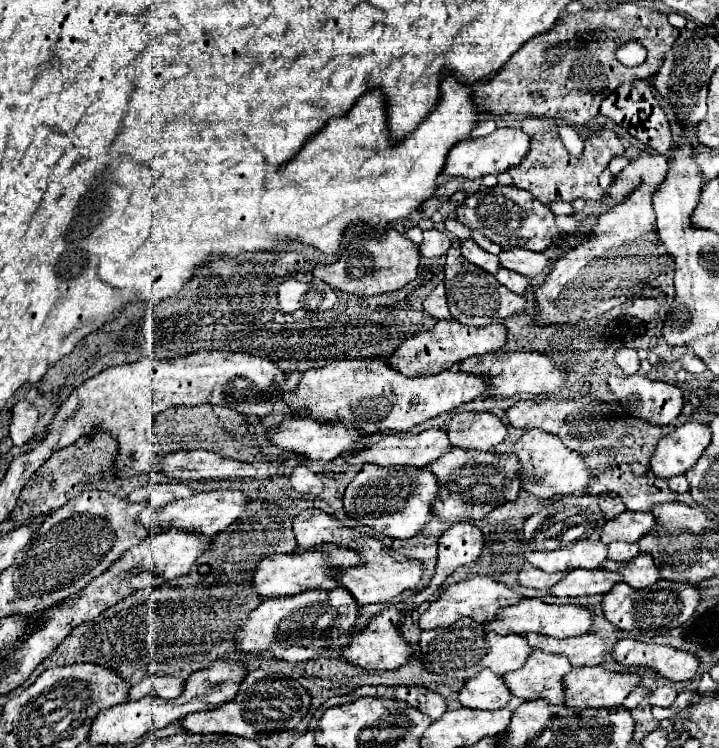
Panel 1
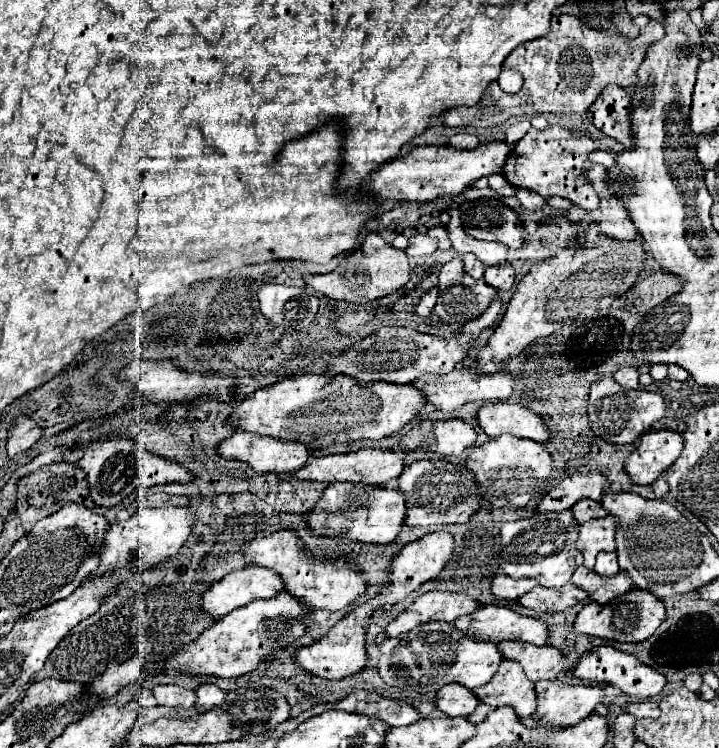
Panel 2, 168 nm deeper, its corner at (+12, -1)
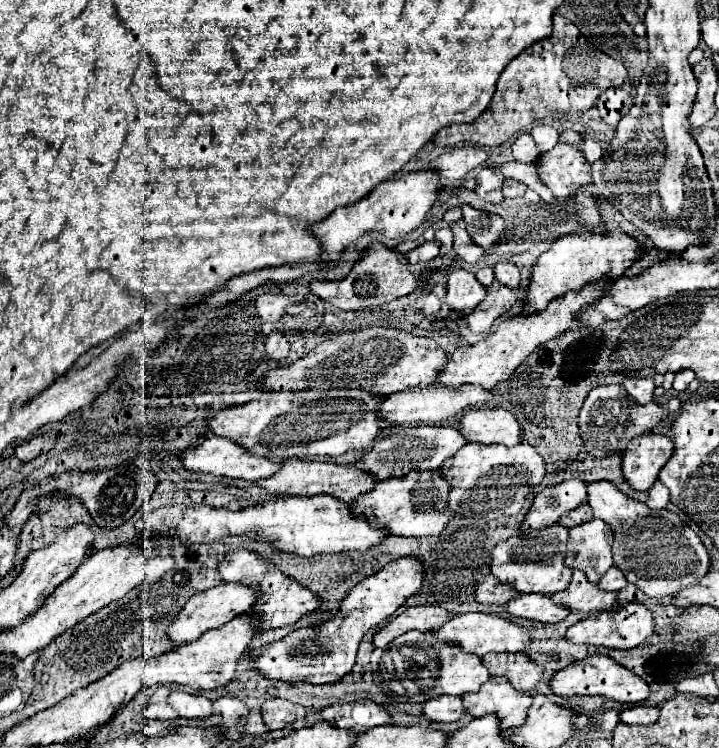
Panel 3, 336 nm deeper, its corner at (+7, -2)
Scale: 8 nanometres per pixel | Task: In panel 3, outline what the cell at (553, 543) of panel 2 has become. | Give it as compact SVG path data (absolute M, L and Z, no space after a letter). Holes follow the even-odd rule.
M553 524L549 530L537 530L537 534L527 536L519 534L497 544L491 552L491 574L501 584L509 584L521 594L555 594L565 590L569 584L569 574L573 574L573 570L563 564L567 532L569 530L561 524Z

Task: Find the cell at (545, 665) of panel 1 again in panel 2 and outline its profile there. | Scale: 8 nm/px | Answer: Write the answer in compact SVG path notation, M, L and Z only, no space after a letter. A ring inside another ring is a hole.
M504 661L500 665L496 677L488 681L488 685L474 689L482 703L492 707L508 705L516 709L518 717L528 717L534 713L538 705L538 693L534 689L534 681L530 681L524 669L516 661Z

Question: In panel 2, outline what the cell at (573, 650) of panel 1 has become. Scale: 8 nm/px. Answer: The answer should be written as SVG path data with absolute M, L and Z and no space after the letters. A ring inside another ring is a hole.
M500 641L498 649L504 653L506 659L518 661L528 677L532 677L532 681L556 679L564 675L566 667L570 665L568 657L552 645L536 647L524 641Z

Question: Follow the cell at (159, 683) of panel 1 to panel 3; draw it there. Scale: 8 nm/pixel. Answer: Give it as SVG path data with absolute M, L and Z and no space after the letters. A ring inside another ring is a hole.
M175 690L169 696L169 704L179 712L181 718L209 718L209 716L213 716L211 700L207 700L203 696L193 696L193 694Z

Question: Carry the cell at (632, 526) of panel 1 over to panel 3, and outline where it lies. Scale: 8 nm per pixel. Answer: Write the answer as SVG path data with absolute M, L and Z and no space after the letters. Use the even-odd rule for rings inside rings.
M597 518L569 530L565 566L585 572L589 582L599 582L613 566L613 532Z

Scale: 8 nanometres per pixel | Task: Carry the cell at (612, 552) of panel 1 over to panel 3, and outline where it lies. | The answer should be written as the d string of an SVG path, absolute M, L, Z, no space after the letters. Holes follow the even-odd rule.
M615 566L613 568L609 568L607 570L607 574L599 580L599 588L601 590L609 590L609 592L619 592L623 586L627 584L627 580L625 580L625 576L621 574L621 570L617 570Z

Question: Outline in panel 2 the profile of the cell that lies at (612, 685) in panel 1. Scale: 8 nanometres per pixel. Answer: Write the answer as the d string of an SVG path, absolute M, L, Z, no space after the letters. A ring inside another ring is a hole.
M542 679L542 681L536 681L536 691L538 691L538 707L530 717L524 719L524 725L528 725L528 727L576 725L584 717L592 715L596 705L604 701L602 685L572 685L572 683L562 683L558 679Z

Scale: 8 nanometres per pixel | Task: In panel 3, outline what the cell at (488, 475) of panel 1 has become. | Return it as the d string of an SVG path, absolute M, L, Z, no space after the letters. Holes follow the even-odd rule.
M439 470L409 472L403 478L375 482L373 490L361 494L361 498L351 504L351 512L359 518L365 518L371 526L383 528L393 536L437 536L453 518L453 512L447 506L447 494L449 482L441 478Z

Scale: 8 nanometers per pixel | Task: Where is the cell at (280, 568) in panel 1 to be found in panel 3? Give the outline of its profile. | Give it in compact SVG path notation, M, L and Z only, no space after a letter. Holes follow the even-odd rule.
M221 582L219 586L189 598L187 604L183 606L183 610L173 618L171 626L165 630L165 634L169 640L173 640L175 648L179 648L183 644L199 640L207 630L219 628L219 626L227 624L229 620L233 620L235 616L245 614L245 610L249 610L249 606L253 606L253 594L249 594L249 590L245 590L245 586Z

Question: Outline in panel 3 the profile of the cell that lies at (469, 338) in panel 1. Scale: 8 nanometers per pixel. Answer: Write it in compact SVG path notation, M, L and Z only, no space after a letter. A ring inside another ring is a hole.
M361 328L355 332L343 332L333 340L325 340L293 364L269 370L257 388L273 392L365 388L369 394L387 396L405 388L425 388L435 384L437 370L441 370L445 362L445 352L431 338L417 338L405 330L393 328Z

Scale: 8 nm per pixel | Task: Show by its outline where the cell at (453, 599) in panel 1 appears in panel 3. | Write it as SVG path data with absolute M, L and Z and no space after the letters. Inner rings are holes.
M411 606L403 614L395 616L387 626L383 626L375 636L373 636L373 646L375 648L387 648L387 644L409 632L409 630L419 630L419 632L431 632L441 628L451 614L447 614L445 608L439 606Z

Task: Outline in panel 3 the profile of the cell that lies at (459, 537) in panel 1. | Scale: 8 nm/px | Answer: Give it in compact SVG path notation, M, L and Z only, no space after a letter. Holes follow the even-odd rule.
M399 558L397 562L391 562L385 566L385 570L381 570L379 574L373 574L365 580L361 580L349 594L345 594L345 598L341 600L341 608L339 612L331 618L321 622L319 626L303 626L299 630L289 632L285 638L255 648L253 650L253 666L255 670L259 670L265 678L269 680L281 680L281 682L309 682L309 684L331 684L341 680L355 664L355 656L357 656L357 648L359 642L363 638L363 634L371 628L375 628L377 624L381 624L385 618L389 618L391 614L397 612L397 608L411 596L415 594L415 590L421 586L421 564L413 558Z

